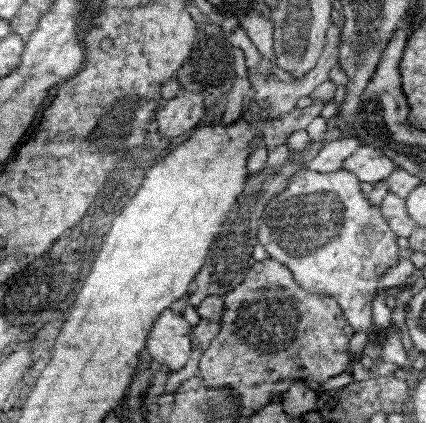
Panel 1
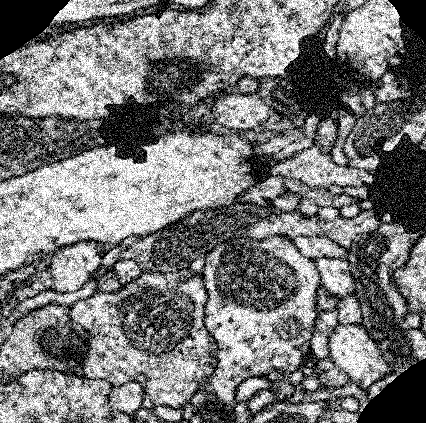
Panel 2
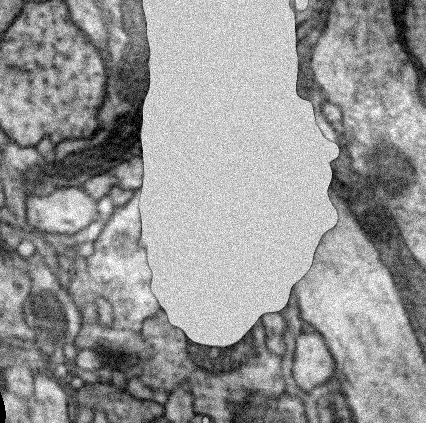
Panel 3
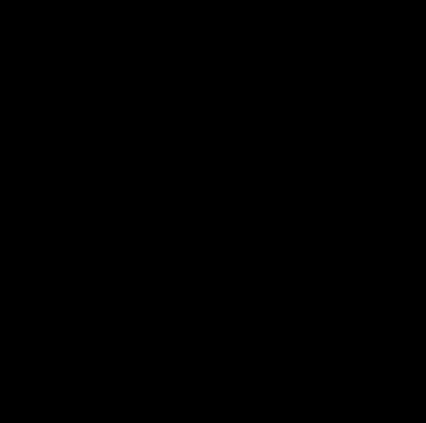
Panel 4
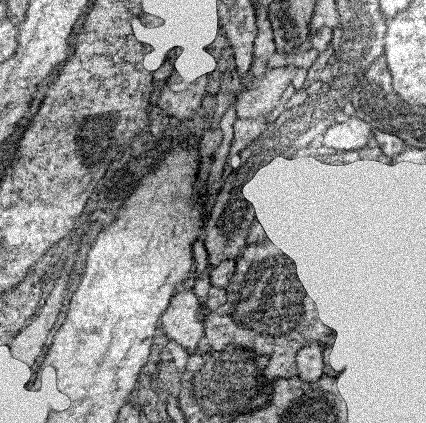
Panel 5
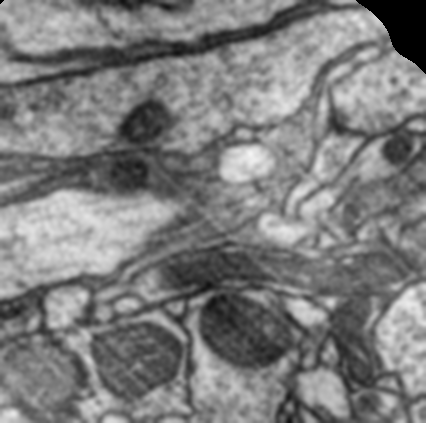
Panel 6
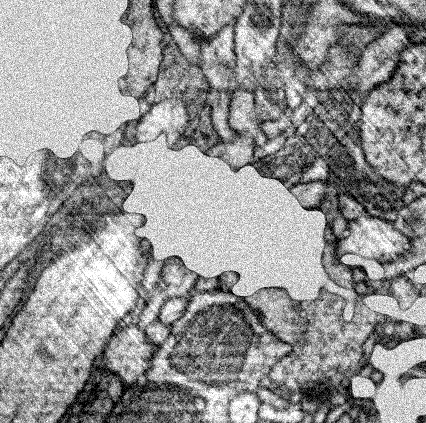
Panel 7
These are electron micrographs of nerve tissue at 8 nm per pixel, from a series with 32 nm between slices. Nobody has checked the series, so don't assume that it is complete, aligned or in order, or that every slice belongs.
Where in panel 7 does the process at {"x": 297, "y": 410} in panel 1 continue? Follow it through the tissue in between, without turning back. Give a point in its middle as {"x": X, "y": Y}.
{"x": 243, "y": 409}

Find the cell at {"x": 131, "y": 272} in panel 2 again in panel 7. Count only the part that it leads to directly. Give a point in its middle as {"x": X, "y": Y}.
{"x": 174, "y": 310}

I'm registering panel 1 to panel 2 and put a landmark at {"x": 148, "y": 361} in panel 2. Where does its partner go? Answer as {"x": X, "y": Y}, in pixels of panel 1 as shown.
{"x": 290, "y": 356}

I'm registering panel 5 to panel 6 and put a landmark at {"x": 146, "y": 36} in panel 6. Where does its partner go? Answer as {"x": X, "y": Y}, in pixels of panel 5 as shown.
{"x": 26, "y": 87}

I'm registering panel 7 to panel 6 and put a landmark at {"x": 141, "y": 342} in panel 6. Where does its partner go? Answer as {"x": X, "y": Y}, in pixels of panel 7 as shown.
{"x": 206, "y": 330}

